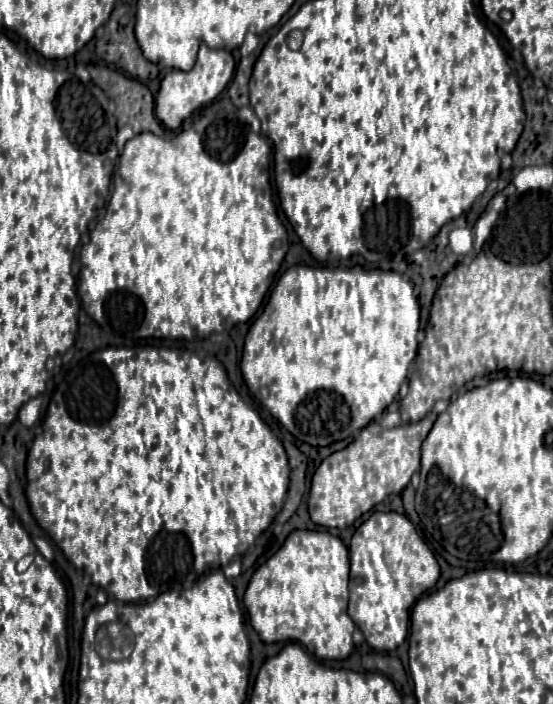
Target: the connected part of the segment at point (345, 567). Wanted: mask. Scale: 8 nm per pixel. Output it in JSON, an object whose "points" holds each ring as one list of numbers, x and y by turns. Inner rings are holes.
{"points":[[292,531,282,547,266,559,252,575,246,593,244,593,244,607,248,611,250,623,266,643,276,641,296,641,308,649,310,655,316,659,346,659,352,651,352,631,354,621,348,617,350,580,350,561,348,549,340,537,328,531]]}

